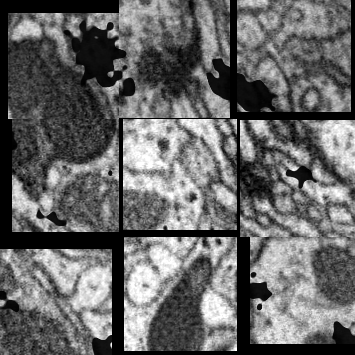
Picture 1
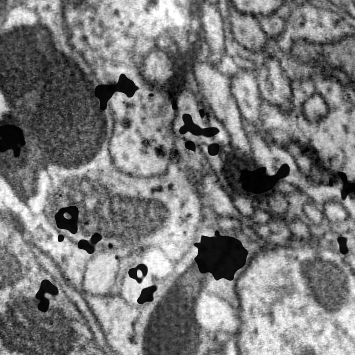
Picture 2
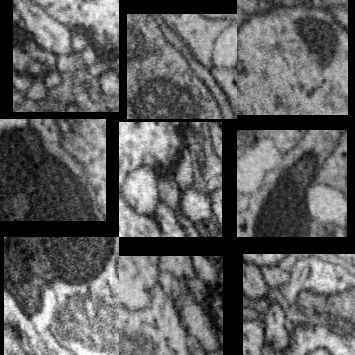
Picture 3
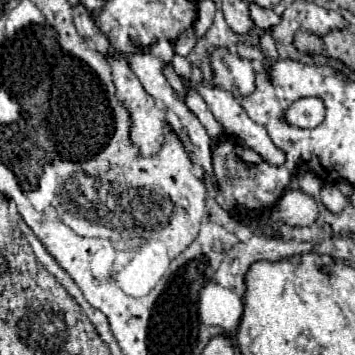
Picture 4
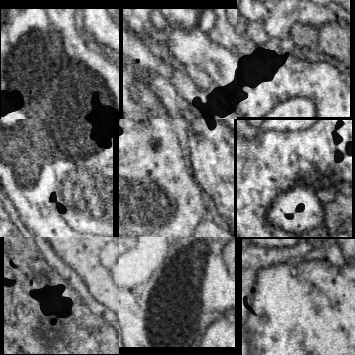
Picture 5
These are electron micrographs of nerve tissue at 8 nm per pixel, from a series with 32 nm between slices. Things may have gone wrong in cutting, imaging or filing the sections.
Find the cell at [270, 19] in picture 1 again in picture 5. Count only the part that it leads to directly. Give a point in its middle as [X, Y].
[253, 10]

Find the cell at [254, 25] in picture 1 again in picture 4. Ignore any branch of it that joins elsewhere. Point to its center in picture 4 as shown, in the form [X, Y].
[237, 13]

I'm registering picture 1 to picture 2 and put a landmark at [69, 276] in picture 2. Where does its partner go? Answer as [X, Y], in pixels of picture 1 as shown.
[62, 287]

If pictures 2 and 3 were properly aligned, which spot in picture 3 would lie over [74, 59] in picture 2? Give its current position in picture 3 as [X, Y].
[61, 161]

